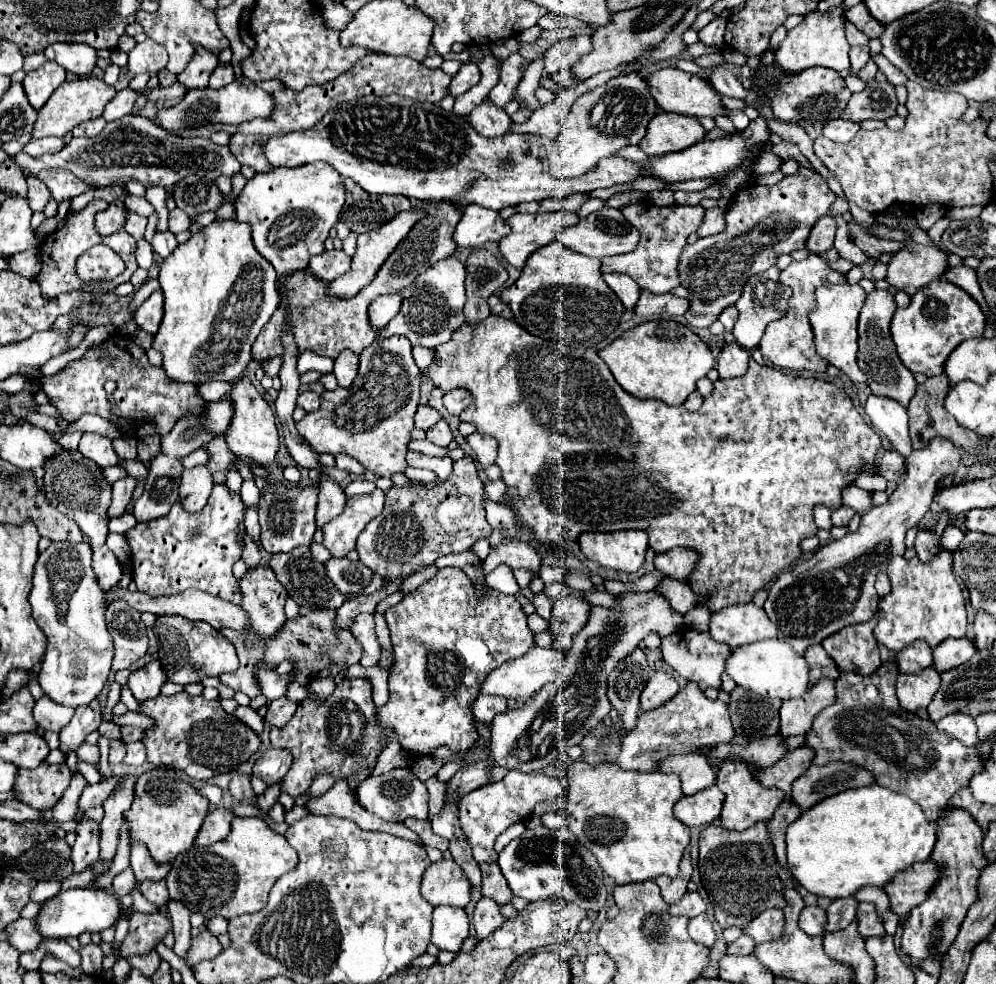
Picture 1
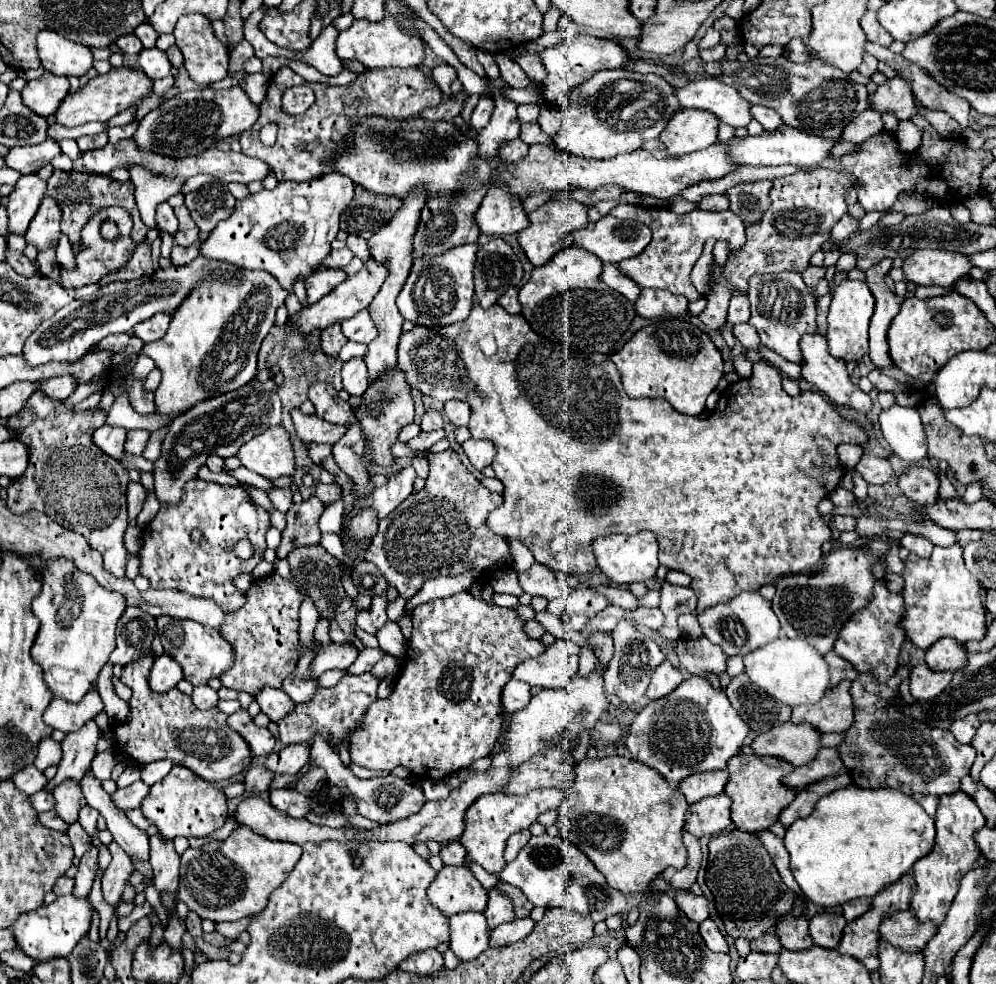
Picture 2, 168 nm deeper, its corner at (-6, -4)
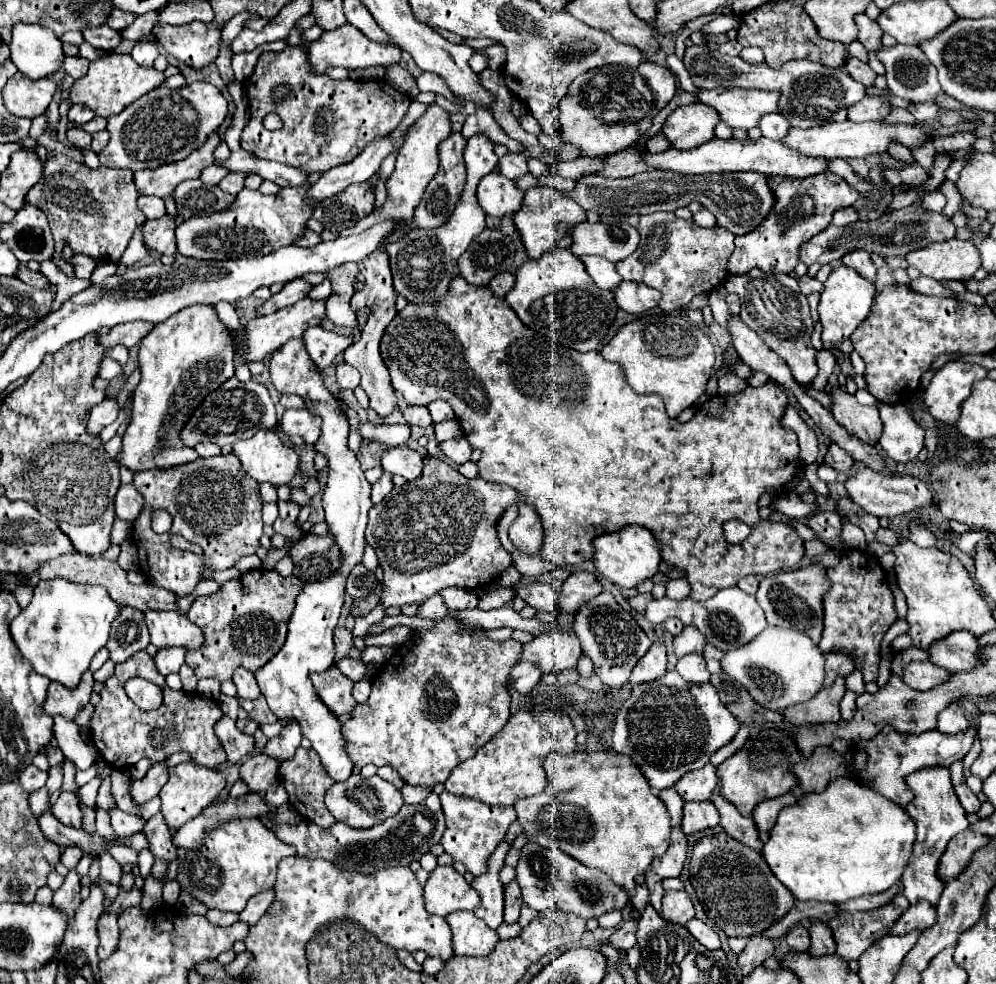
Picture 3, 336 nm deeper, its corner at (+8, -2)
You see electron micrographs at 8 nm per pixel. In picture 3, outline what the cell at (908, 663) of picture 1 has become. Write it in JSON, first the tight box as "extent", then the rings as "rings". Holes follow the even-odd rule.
{"extent":[928,632,978,672],"rings":[[[952,632],[942,640],[936,640],[930,644],[928,660],[934,666],[940,666],[948,672],[962,672],[962,670],[972,670],[978,666],[976,658],[978,642],[976,636],[970,632]]]}

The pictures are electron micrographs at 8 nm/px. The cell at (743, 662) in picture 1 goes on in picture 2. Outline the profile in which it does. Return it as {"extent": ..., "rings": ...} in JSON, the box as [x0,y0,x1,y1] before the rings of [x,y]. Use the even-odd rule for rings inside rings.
{"extent":[744,638,830,708],"rings":[[[800,638],[772,640],[770,644],[746,654],[744,666],[754,684],[758,684],[778,702],[790,704],[792,708],[800,704],[816,704],[830,686],[830,674],[824,656],[812,644]]]}

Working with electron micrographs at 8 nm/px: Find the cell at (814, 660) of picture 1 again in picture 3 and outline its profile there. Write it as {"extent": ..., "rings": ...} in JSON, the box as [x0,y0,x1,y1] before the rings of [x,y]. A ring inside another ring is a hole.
{"extent":[824,652,854,686],"rings":[[[828,652],[826,654],[826,680],[824,686],[832,686],[838,676],[848,676],[854,670],[854,662],[850,656],[840,652]]]}

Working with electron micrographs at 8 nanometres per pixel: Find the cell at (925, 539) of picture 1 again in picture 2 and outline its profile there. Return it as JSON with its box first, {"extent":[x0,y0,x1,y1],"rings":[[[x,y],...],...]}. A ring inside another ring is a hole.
{"extent":[900,534,934,558],"rings":[[[904,534],[904,536],[900,538],[900,544],[902,544],[904,548],[908,548],[912,554],[918,554],[918,556],[922,556],[922,558],[930,556],[930,552],[932,552],[932,548],[934,548],[934,544],[932,544],[930,540],[926,540],[926,538],[922,538],[922,536],[916,536],[916,534]]]}

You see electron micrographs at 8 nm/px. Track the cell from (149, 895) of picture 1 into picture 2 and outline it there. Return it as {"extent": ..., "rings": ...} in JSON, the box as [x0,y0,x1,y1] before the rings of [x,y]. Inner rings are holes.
{"extent":[150,834,180,892],"rings":[[[150,834],[150,864],[154,870],[154,886],[158,892],[176,892],[180,878],[180,856],[174,850],[172,840]]]}

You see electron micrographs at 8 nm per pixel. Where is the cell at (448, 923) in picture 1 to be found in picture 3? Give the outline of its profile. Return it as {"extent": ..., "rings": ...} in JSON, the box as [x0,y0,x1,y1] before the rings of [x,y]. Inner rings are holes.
{"extent":[446,912,498,956],"rings":[[[452,912],[446,916],[452,930],[452,950],[456,956],[486,956],[498,942],[498,934],[490,930],[474,912]]]}

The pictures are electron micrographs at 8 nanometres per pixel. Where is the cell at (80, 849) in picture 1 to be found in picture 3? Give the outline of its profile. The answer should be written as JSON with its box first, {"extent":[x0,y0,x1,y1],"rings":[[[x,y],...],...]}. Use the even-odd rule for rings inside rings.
{"extent":[54,870,80,918],"rings":[[[70,870],[64,878],[64,884],[54,892],[54,906],[66,910],[66,914],[72,918],[76,906],[80,904],[80,876],[76,870]]]}

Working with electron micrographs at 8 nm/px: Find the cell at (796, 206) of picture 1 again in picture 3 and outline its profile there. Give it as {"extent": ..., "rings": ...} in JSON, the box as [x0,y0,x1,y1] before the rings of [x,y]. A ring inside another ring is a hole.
{"extent":[730,170,860,274],"rings":[[[830,170],[808,178],[774,176],[768,178],[768,186],[774,194],[772,212],[752,232],[736,236],[736,250],[730,258],[730,274],[748,274],[756,266],[764,272],[792,274],[800,262],[800,246],[824,230],[838,208],[852,206],[860,198],[860,194],[850,188],[842,176]]]}

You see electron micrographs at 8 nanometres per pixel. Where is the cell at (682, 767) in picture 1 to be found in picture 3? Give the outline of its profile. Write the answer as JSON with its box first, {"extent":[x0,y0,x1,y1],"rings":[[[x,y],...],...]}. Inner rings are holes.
{"extent":[674,764,718,800],"rings":[[[708,764],[700,770],[694,770],[692,774],[684,774],[684,778],[676,782],[674,790],[678,790],[678,794],[684,800],[710,800],[716,784],[718,784],[716,768]]]}

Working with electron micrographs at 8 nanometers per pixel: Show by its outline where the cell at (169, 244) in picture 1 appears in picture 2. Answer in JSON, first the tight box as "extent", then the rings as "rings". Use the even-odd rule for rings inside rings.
{"extent":[156,202,178,234],"rings":[[[168,202],[158,204],[158,208],[156,208],[156,222],[158,222],[158,226],[162,230],[166,230],[170,234],[174,234],[178,230],[178,220],[176,220],[174,210],[172,210],[172,206]]]}

